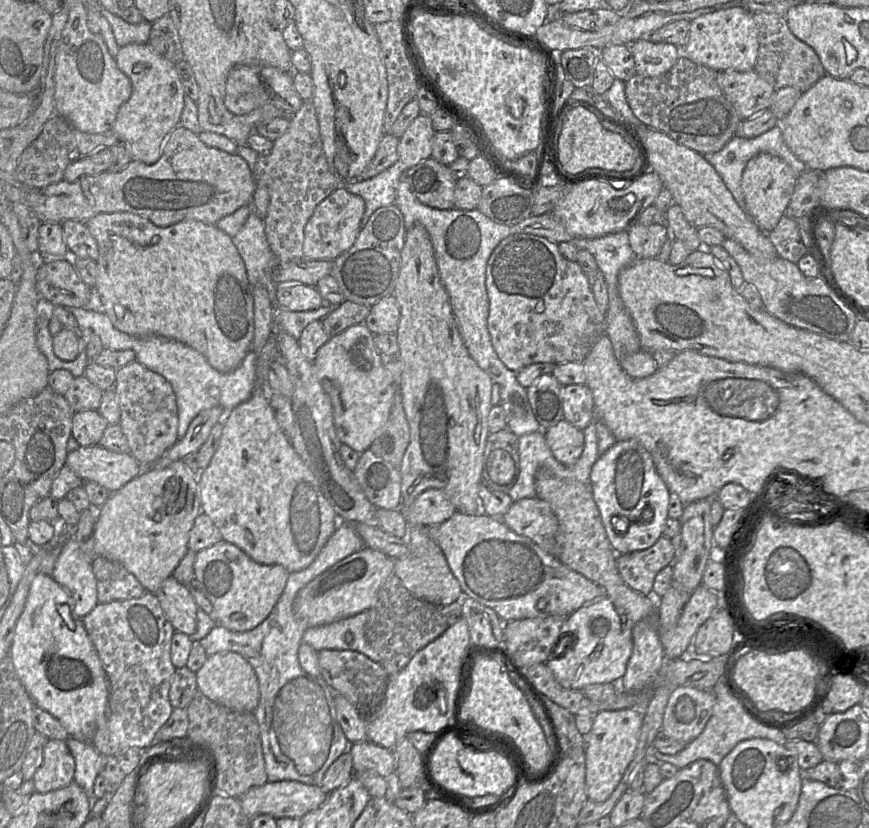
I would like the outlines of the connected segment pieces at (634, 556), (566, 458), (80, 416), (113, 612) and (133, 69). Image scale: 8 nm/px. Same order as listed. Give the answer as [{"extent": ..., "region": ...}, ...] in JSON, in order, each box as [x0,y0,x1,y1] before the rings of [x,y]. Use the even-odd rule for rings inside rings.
[{"extent":[617,535,676,596],"region":[[[662,535],[648,549],[617,556],[619,574],[632,590],[652,596],[656,575],[667,565],[672,565],[676,558],[671,539]]]},{"extent":[543,419,585,465],"region":[[[565,419],[543,430],[546,443],[557,461],[572,465],[580,458],[585,444],[584,432]]]},{"extent":[71,410,108,446],"region":[[[96,410],[75,412],[71,435],[79,446],[98,445],[108,425],[104,417]]]},{"extent":[82,592,176,756],"region":[[[146,592],[140,598],[98,603],[82,618],[86,633],[95,647],[108,680],[105,721],[96,729],[90,743],[101,755],[117,756],[129,748],[146,750],[173,710],[169,689],[176,668],[171,661],[171,641],[176,632],[163,613],[157,597]]]},{"extent":[112,44,184,165],"region":[[[129,44],[119,49],[115,58],[118,69],[131,81],[132,94],[119,108],[112,132],[119,141],[128,142],[131,146],[132,160],[151,165],[161,157],[163,146],[173,129],[179,126],[184,106],[184,89],[175,64],[156,54],[147,44]]]}]

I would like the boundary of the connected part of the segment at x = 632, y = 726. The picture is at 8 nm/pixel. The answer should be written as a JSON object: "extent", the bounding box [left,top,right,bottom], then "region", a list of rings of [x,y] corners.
{"extent":[586,708,643,802],"region":[[[626,708],[615,711],[601,711],[593,716],[586,757],[586,794],[595,802],[606,801],[620,783],[628,765],[634,758],[639,741],[643,714],[636,709]]]}

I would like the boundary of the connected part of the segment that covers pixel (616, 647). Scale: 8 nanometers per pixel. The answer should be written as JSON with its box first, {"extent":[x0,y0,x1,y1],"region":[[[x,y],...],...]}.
{"extent":[546,596,634,690],"region":[[[607,596],[585,604],[567,616],[558,639],[561,640],[564,634],[569,634],[567,639],[563,639],[562,644],[558,643],[559,650],[562,649],[564,652],[562,656],[559,656],[557,645],[551,657],[546,661],[546,665],[552,671],[556,681],[566,689],[583,690],[588,685],[616,681],[624,676],[628,660],[633,651],[633,626],[634,625],[618,611]]]}

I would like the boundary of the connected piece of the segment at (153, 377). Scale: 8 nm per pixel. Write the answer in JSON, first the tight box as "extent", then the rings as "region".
{"extent":[113,361,178,468],"region":[[[134,361],[116,370],[113,387],[121,412],[119,425],[127,438],[129,454],[149,468],[177,441],[178,414],[175,394],[168,381]]]}

